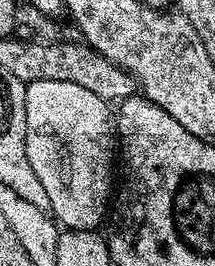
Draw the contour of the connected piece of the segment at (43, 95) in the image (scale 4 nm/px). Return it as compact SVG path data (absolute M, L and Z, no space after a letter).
M39 79L25 87L22 97L26 122L26 154L38 182L49 195L51 213L65 229L95 231L105 212L110 196L112 158L116 156L115 115L109 101L99 98L84 86L58 79Z

